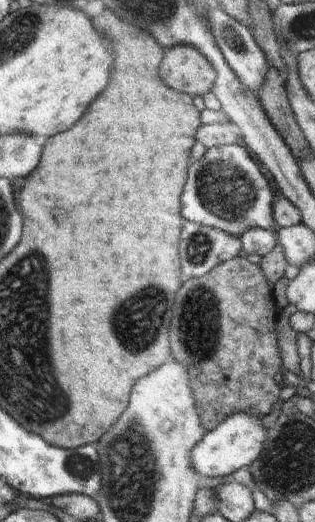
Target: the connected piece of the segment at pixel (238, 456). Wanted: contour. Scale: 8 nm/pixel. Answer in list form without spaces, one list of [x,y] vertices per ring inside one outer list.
[[[243,411],[228,416],[213,430],[206,431],[203,438],[195,445],[192,450],[192,467],[201,475],[201,478],[227,476],[243,466],[250,468],[256,460],[259,460],[274,416],[275,413],[262,415],[257,411]]]

